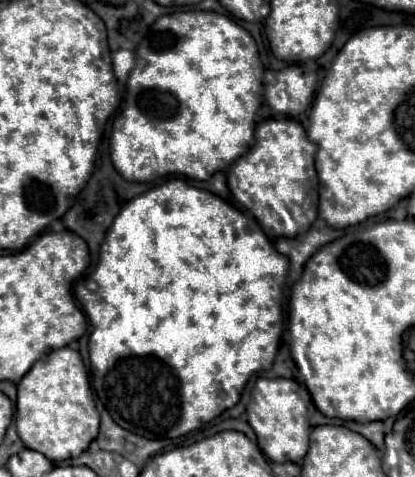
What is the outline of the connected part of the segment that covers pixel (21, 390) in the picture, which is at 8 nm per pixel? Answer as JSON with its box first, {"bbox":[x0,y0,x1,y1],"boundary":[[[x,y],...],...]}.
{"bbox":[16,347,98,461],"boundary":[[[62,347],[38,359],[18,383],[16,429],[28,449],[44,453],[50,461],[78,457],[98,435],[98,411],[92,399],[88,373],[78,351]]]}

